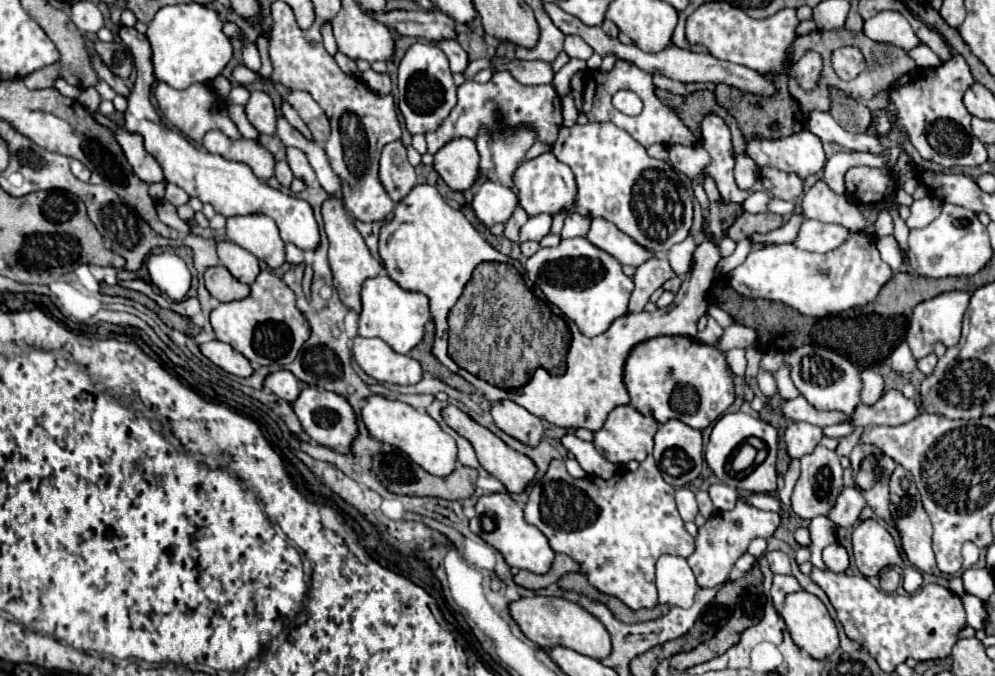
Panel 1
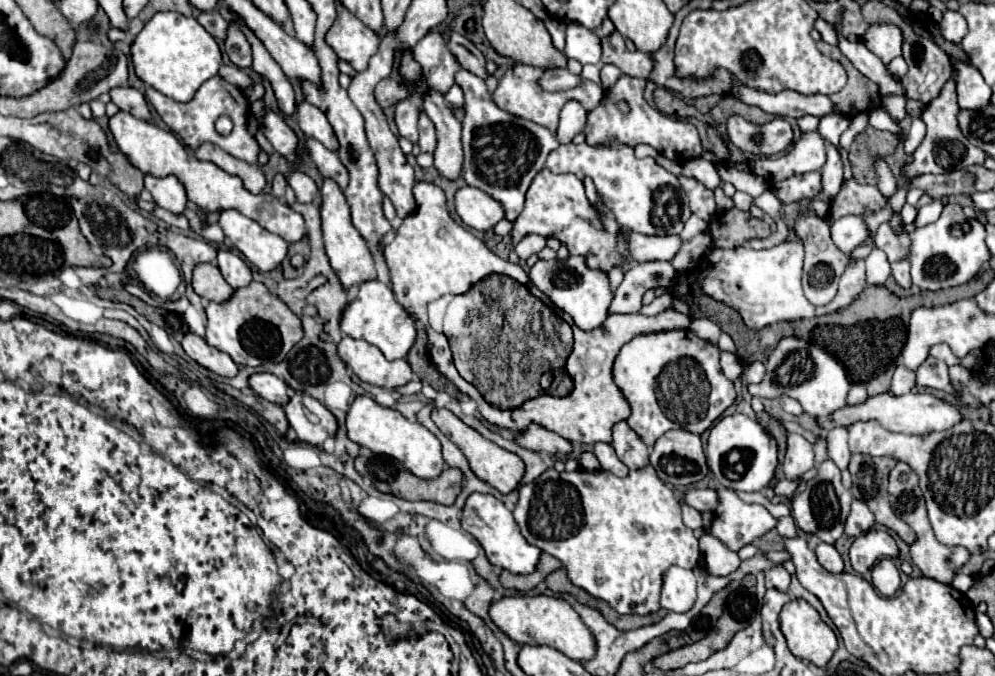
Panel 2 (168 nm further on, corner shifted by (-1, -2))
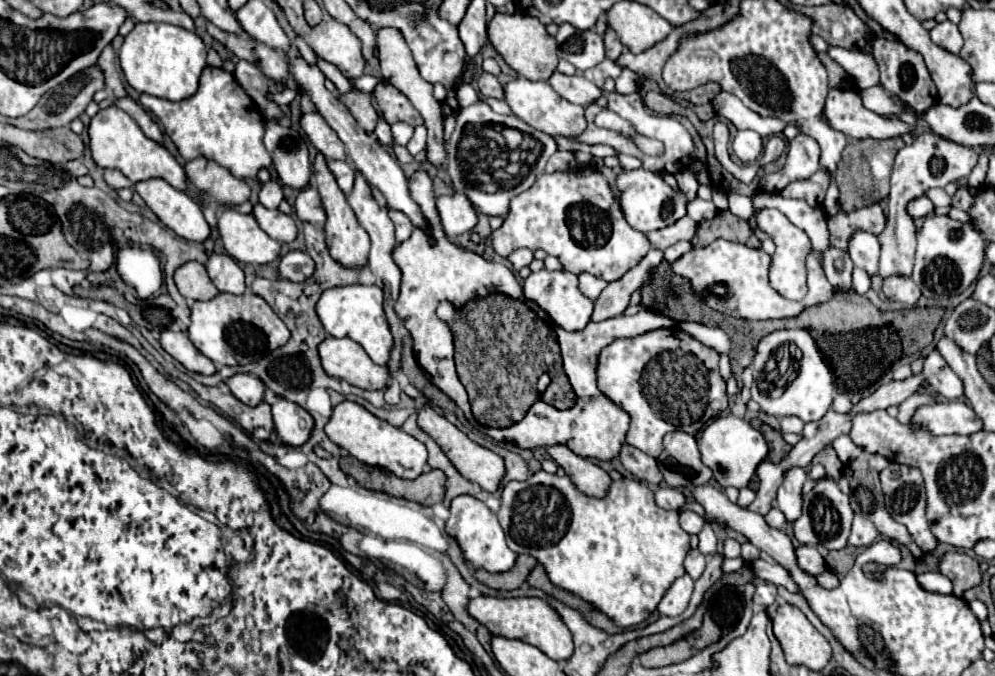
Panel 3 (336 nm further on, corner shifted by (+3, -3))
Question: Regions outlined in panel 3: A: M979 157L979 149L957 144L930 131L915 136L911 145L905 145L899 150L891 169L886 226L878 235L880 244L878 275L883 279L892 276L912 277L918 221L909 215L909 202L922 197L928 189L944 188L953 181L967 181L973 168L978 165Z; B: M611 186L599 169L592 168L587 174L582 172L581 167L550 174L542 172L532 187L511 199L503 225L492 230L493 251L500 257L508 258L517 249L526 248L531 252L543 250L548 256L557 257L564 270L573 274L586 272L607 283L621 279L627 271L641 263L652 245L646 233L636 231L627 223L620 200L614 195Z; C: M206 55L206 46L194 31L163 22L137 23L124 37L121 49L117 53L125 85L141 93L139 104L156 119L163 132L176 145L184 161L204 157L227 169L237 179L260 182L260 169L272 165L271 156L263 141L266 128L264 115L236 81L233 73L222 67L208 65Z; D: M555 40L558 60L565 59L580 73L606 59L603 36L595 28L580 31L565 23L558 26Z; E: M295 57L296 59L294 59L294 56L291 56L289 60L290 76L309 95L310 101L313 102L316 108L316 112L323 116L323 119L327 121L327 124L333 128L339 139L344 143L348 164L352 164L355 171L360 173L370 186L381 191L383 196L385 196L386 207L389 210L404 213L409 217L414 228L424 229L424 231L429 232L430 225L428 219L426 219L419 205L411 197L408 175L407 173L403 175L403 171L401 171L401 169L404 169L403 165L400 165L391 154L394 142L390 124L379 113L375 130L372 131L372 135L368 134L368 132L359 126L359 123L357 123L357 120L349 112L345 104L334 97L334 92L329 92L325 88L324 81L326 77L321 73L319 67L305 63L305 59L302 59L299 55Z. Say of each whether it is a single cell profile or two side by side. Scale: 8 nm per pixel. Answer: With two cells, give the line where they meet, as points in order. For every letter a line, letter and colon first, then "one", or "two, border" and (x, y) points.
A: one
B: one
C: two, border (207, 64), (200, 72), (196, 91), (186, 98), (174, 101), (153, 94), (141, 94)
D: one
E: two, border (372, 136), (381, 143), (390, 151)

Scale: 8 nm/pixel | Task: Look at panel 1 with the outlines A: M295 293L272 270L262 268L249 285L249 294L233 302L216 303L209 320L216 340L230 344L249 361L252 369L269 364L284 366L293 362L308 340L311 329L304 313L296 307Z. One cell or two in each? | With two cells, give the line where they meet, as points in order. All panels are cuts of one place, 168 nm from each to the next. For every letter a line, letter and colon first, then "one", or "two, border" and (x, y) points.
A: one

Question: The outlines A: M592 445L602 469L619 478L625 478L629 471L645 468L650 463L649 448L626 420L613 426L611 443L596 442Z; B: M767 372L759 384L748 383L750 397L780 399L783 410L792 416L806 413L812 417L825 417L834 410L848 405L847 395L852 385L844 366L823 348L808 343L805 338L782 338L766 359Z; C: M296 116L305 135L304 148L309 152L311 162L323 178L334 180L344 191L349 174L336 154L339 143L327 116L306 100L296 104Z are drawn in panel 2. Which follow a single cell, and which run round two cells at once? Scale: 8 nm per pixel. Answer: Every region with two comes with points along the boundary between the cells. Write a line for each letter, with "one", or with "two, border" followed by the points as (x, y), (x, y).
A: two, border (610, 443), (616, 455), (629, 470)
B: two, border (779, 398), (784, 395), (794, 397), (800, 403), (804, 412)
C: two, border (305, 137), (314, 137), (329, 149), (335, 151)

